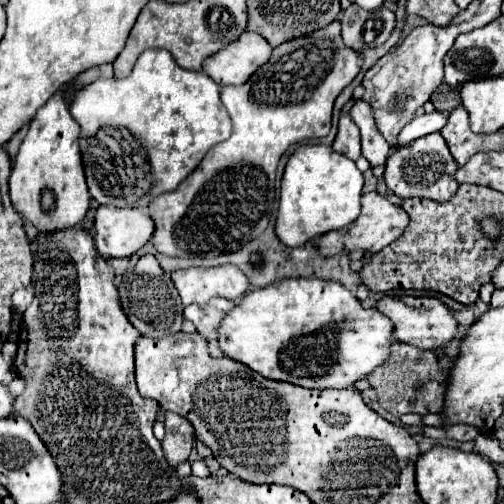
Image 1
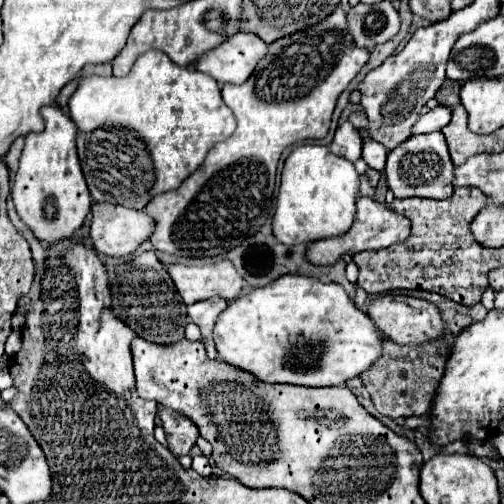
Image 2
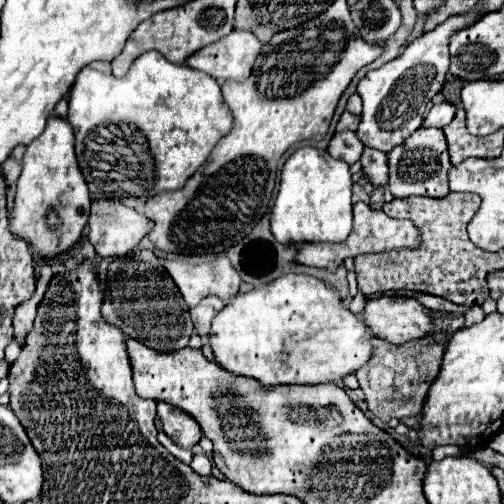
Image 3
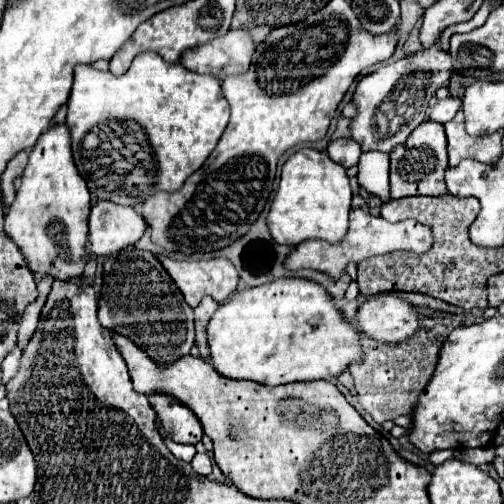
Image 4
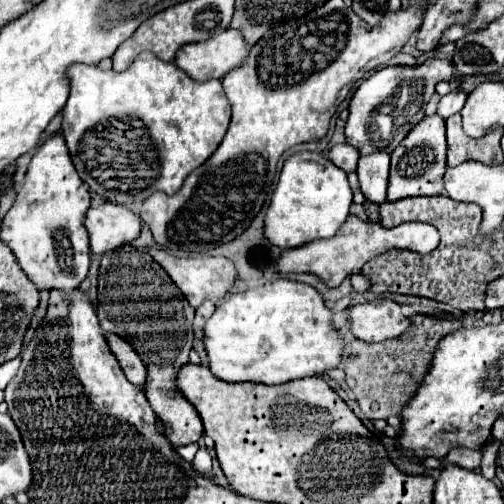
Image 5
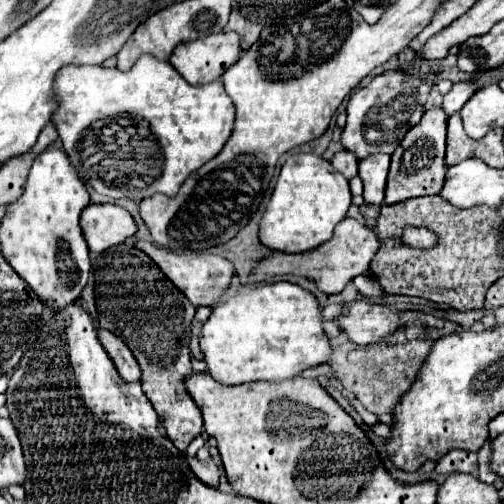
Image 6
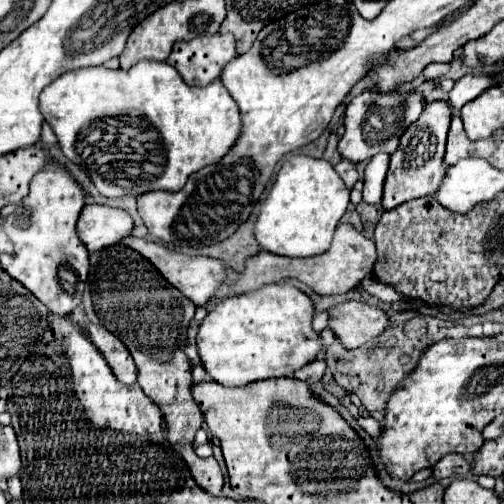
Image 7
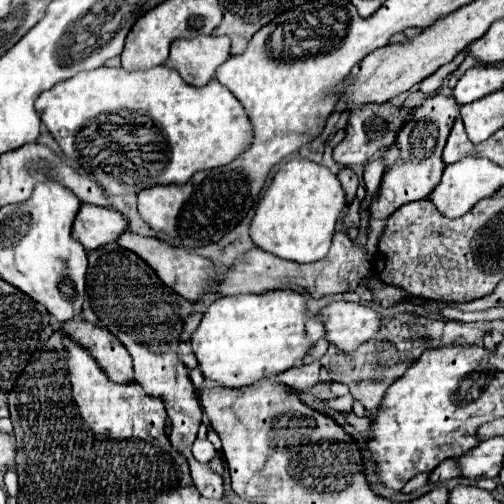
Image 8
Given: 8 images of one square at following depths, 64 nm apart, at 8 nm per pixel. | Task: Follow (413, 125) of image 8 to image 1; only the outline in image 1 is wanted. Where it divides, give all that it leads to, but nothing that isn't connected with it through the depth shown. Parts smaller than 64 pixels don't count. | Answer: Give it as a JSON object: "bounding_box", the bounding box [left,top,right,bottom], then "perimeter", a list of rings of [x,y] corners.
{"bounding_box":[384,132,458,202],"perimeter":[[[434,132],[430,136],[422,136],[418,140],[412,140],[406,146],[400,146],[394,150],[386,160],[386,174],[384,180],[392,194],[400,198],[430,198],[438,202],[446,202],[454,196],[458,184],[454,180],[456,174],[456,162],[452,160],[446,140],[440,132]]]}

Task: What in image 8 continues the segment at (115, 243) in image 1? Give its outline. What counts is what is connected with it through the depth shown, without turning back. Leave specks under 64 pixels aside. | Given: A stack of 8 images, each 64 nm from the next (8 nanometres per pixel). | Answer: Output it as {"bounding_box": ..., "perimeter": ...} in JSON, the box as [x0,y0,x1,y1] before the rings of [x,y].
{"bounding_box":[72,204,128,250],"perimeter":[[[82,204],[72,224],[72,238],[76,238],[86,250],[94,250],[108,242],[116,242],[126,226],[128,222],[120,212]]]}

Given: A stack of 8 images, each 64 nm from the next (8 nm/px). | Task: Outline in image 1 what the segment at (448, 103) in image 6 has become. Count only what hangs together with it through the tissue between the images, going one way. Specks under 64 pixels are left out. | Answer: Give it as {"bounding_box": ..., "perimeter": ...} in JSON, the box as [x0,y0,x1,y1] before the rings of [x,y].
{"bounding_box":[398,110,448,146],"perimeter":[[[434,110],[430,114],[422,114],[422,116],[416,116],[406,128],[404,132],[400,132],[400,140],[398,140],[398,146],[404,146],[420,136],[426,136],[426,134],[432,134],[432,132],[440,132],[444,128],[448,120],[448,114],[446,112],[440,112],[440,110]]]}

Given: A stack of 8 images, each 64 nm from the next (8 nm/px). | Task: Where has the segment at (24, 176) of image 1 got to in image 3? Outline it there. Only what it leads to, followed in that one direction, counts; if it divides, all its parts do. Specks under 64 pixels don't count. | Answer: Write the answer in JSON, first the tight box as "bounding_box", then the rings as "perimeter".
{"bounding_box":[10,116,90,258],"perimeter":[[[56,116],[48,118],[46,130],[26,148],[22,174],[16,184],[10,232],[24,240],[38,258],[56,258],[74,248],[90,216],[90,192],[74,156],[72,126]]]}

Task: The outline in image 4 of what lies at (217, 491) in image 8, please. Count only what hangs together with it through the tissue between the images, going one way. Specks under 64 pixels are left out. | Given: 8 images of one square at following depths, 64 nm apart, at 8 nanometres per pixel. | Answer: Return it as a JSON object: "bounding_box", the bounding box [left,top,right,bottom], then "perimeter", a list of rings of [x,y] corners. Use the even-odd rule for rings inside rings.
{"bounding_box":[98,246,204,445],"perimeter":[[[128,246],[120,250],[118,254],[108,256],[104,260],[102,290],[100,290],[100,300],[98,300],[98,318],[104,328],[116,334],[124,334],[142,352],[152,356],[156,364],[162,364],[162,366],[168,366],[174,360],[180,360],[180,356],[186,356],[194,344],[194,310],[184,302],[182,292],[178,290],[170,274],[164,270],[160,260],[152,252],[144,252],[134,246]],[[162,392],[150,394],[148,400],[162,422],[166,438],[170,438],[176,443],[192,445],[202,440],[204,432],[202,432],[200,420],[188,406],[178,404],[176,398],[172,398],[168,394],[164,396]]]}

